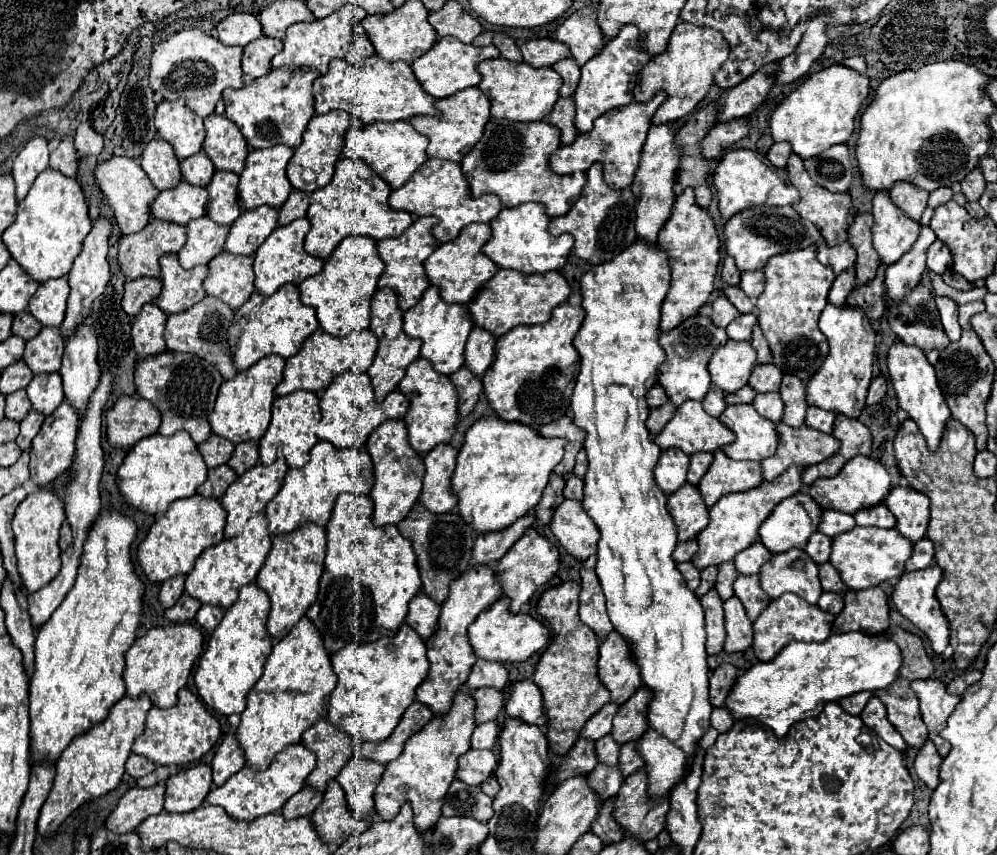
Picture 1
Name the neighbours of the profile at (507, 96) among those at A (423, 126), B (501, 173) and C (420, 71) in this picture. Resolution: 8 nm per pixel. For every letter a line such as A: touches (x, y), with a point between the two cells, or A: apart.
A: touches (487, 97)
B: touches (517, 121)
C: touches (479, 70)

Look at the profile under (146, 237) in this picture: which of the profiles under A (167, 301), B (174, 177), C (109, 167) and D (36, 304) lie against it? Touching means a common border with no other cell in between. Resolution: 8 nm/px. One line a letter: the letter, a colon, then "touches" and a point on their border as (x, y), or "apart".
A: touches (159, 260)
B: apart
C: touches (140, 229)
D: apart

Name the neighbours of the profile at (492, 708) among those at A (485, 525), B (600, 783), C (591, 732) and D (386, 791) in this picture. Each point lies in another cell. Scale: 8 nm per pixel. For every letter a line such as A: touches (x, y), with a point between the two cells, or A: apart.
A: apart
B: apart
C: apart
D: touches (475, 706)

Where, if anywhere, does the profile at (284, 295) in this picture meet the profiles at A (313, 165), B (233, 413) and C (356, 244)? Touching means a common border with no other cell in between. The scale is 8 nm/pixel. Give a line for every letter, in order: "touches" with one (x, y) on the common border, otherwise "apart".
A: apart
B: touches (263, 357)
C: touches (309, 305)

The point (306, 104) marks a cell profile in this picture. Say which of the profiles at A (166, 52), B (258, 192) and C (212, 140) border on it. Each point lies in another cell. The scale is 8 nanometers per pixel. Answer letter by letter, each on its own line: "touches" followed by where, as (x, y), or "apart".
A: touches (232, 88)
B: touches (273, 145)
C: touches (239, 129)

